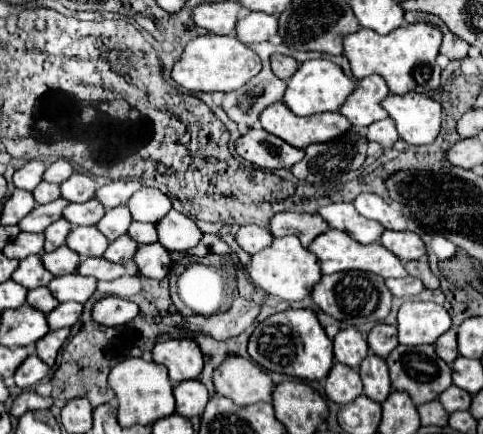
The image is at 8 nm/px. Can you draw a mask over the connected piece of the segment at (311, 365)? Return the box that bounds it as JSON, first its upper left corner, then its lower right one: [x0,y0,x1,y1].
[248,309,334,381]

